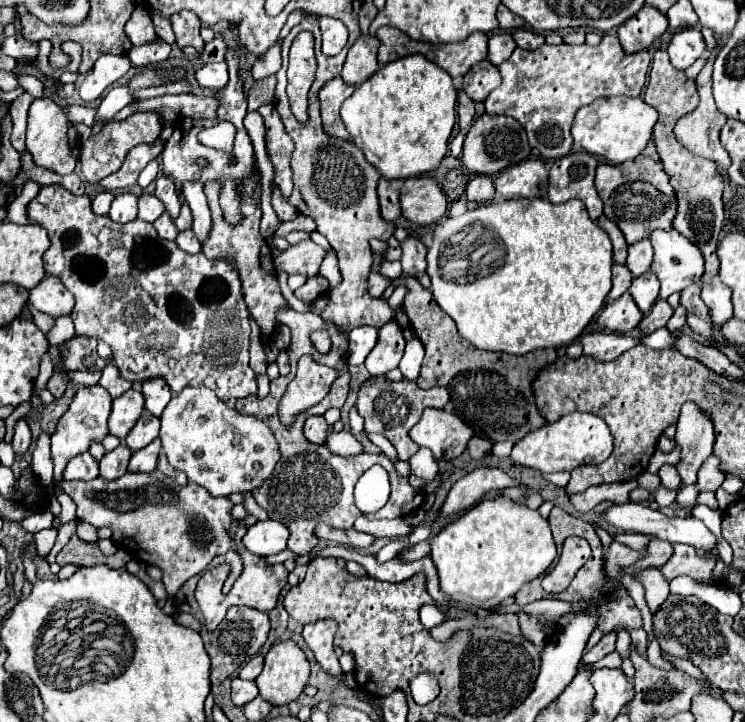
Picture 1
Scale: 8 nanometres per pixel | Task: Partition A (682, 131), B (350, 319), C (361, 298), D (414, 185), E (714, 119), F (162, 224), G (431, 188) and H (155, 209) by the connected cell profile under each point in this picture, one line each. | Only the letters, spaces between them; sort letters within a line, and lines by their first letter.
A E
B C
D G
F
H

